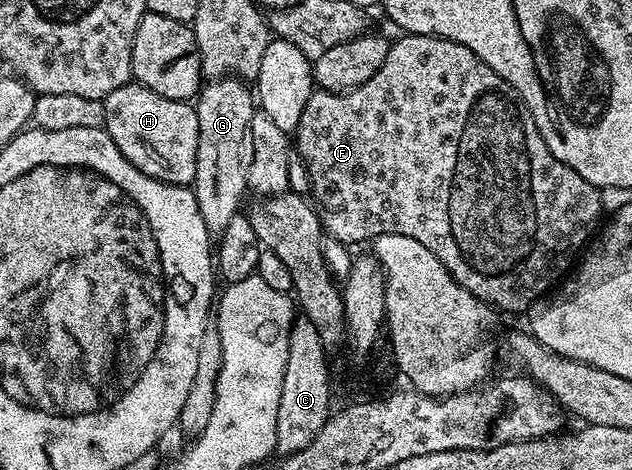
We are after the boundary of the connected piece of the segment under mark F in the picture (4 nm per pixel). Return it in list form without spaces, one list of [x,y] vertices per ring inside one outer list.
[[[404,33],[399,37],[403,38],[391,42],[389,56],[385,56],[385,64],[381,64],[381,68],[377,68],[377,72],[373,72],[373,76],[365,80],[365,84],[344,94],[313,89],[304,111],[301,112],[300,123],[293,133],[293,150],[308,170],[311,181],[309,194],[315,209],[319,212],[319,221],[323,224],[326,237],[341,243],[353,244],[370,243],[382,234],[413,236],[413,240],[425,244],[425,248],[429,248],[429,252],[437,256],[437,260],[451,273],[453,280],[461,284],[461,288],[465,288],[496,311],[508,310],[511,314],[522,315],[530,310],[537,299],[550,291],[547,289],[551,285],[554,287],[572,269],[577,255],[596,233],[600,225],[599,214],[604,213],[600,187],[589,184],[589,180],[577,176],[573,168],[561,164],[561,160],[557,160],[553,152],[549,152],[545,140],[541,140],[535,122],[528,121],[527,130],[519,123],[519,118],[515,115],[521,110],[519,95],[504,78],[493,72],[493,68],[489,68],[489,64],[485,64],[476,54],[469,52],[465,44],[434,38],[432,34]]]

